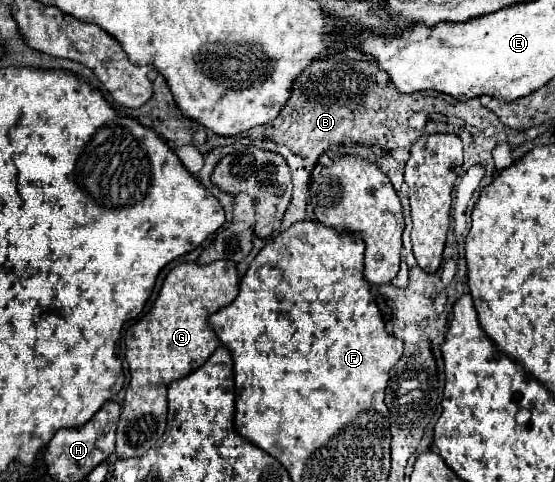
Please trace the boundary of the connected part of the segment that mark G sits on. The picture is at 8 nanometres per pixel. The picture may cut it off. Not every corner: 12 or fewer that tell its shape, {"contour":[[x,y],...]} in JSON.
{"contour":[[181,263],[125,333],[131,383],[117,457],[167,423],[167,385],[221,345],[209,317],[239,293],[237,265]]}

